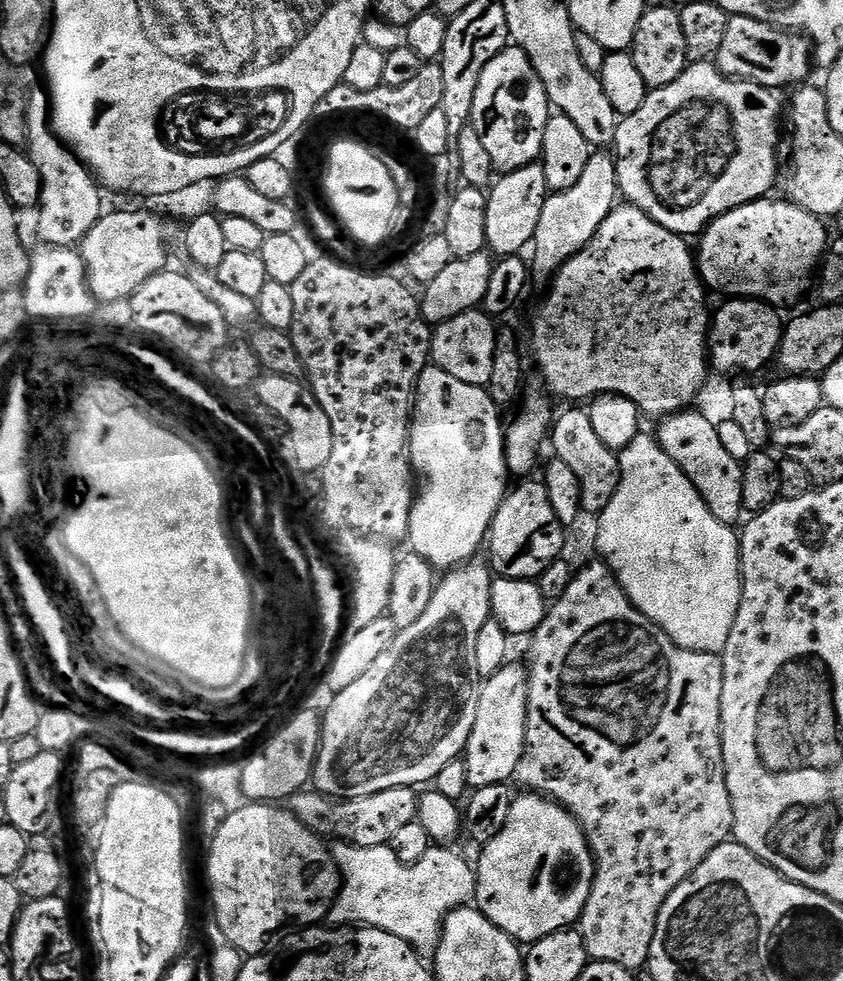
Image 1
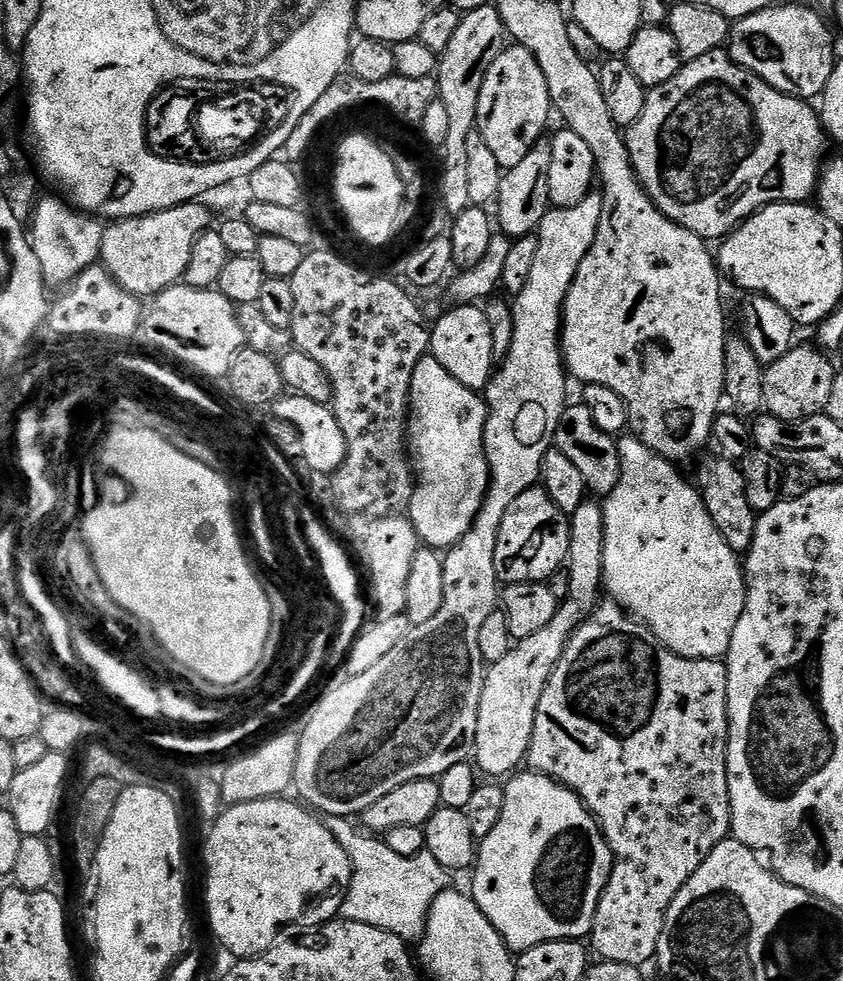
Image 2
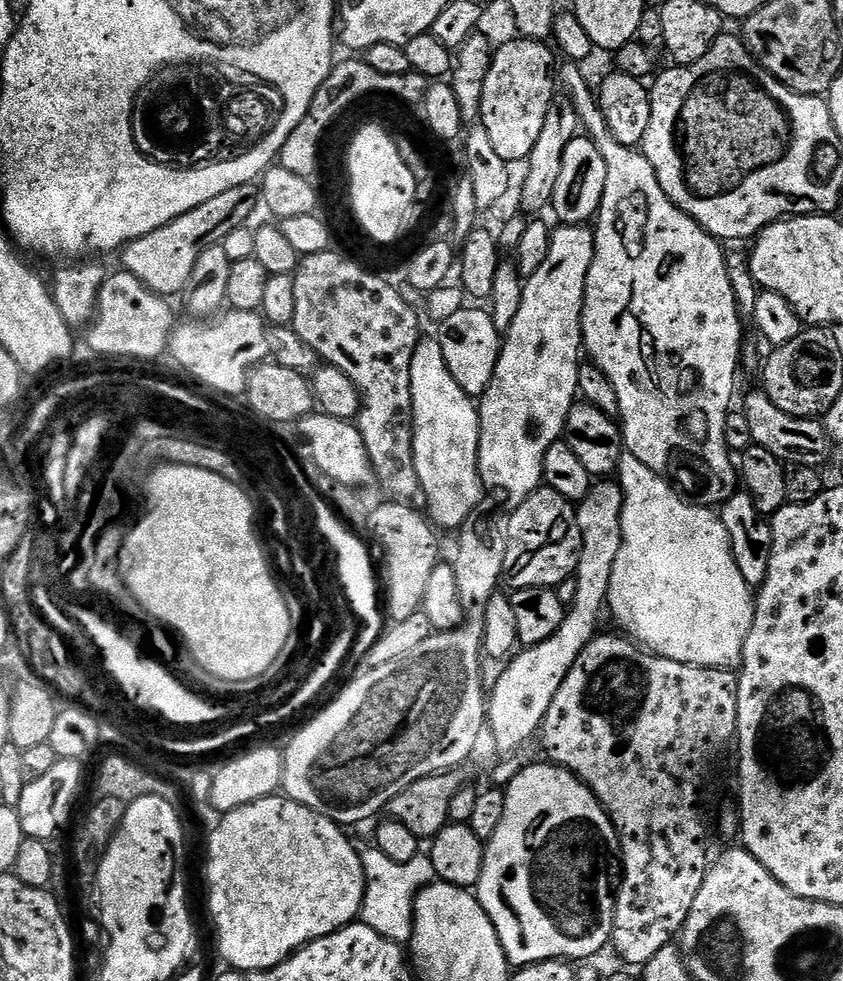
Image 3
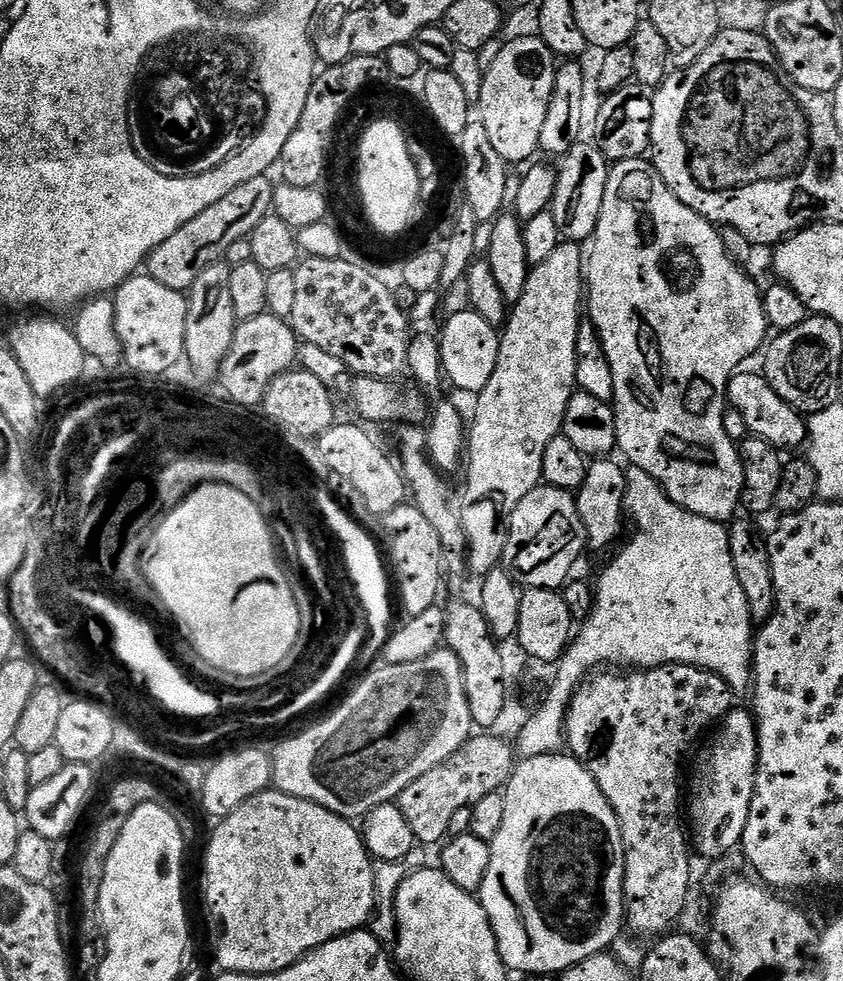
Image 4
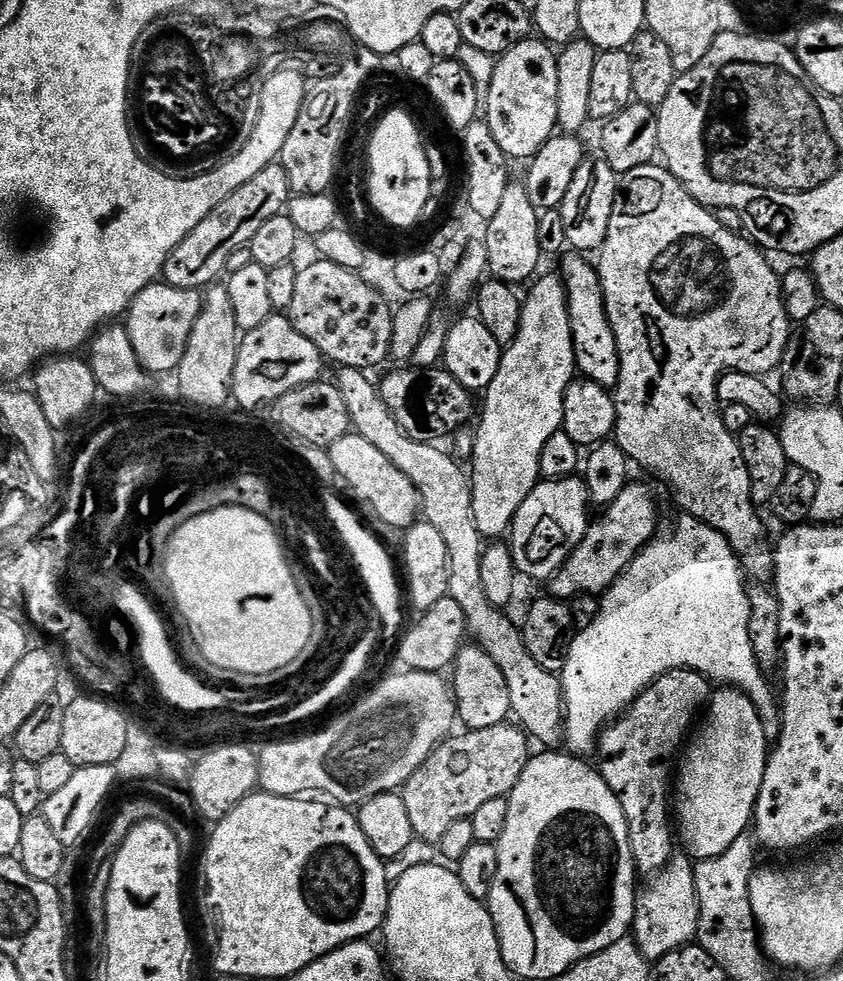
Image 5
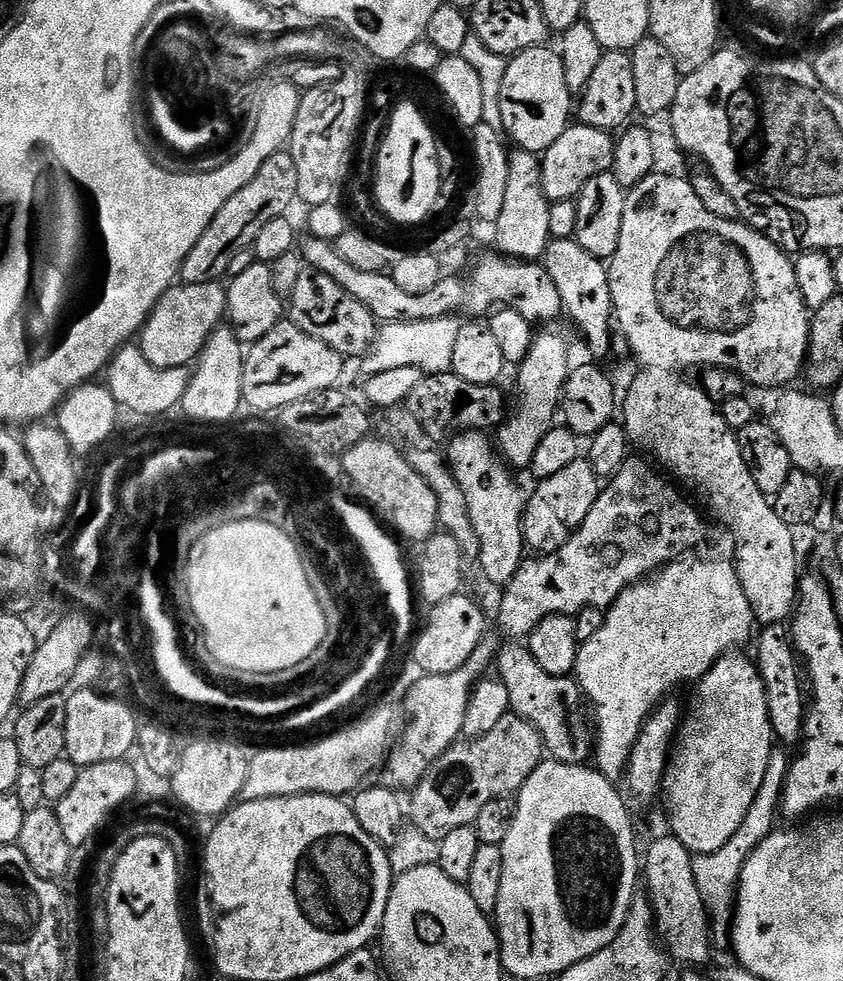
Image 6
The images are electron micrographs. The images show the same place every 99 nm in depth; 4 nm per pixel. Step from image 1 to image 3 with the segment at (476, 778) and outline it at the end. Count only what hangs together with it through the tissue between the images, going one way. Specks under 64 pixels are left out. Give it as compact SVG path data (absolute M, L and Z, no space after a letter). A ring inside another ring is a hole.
M604 478L593 483L591 490L576 504L576 517L578 518L578 530L580 531L580 555L576 558L576 570L574 579L574 602L567 605L562 626L540 644L529 644L523 650L517 651L503 665L504 673L496 680L496 685L491 685L486 696L486 728L492 731L492 740L501 749L501 753L507 754L518 748L523 748L529 743L528 739L535 737L540 731L540 725L546 718L546 710L550 710L550 702L554 702L554 694L558 694L558 686L570 674L578 654L597 635L600 624L600 611L605 611L608 603L608 587L610 586L610 574L614 570L614 558L618 558L618 550L622 546L622 510L624 509L624 495L619 483L612 478Z

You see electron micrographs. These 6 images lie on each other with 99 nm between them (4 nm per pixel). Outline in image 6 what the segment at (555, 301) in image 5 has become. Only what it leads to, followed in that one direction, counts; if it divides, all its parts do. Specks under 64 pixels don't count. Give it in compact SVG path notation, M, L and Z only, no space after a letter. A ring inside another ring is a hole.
M544 332L533 339L530 346L530 354L515 369L516 372L516 400L514 396L514 411L508 419L500 425L498 435L500 435L500 444L498 440L498 451L505 461L513 469L527 469L534 458L534 450L538 450L538 442L547 434L549 428L553 427L555 418L558 416L558 409L562 404L564 394L564 383L568 380L570 363L568 364L568 344L556 332Z

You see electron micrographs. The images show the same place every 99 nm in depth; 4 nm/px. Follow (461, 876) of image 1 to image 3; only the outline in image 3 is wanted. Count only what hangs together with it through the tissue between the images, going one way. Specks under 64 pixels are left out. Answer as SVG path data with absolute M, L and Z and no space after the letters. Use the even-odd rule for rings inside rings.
M368 846L368 849L363 849L360 861L364 867L364 901L360 907L359 919L370 926L370 930L378 930L382 938L401 946L407 945L412 938L412 907L416 904L416 893L436 880L431 858L421 854L410 858L410 862L394 862L394 858L386 858L386 854L382 854L375 846Z

